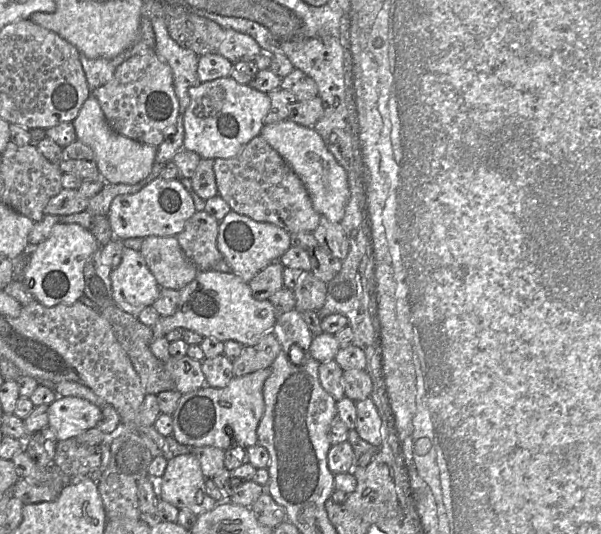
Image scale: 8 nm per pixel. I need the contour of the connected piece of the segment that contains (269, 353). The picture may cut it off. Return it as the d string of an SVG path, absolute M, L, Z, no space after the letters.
M273 332L265 334L256 344L244 346L239 357L232 362L234 377L270 368L280 351L281 346Z

